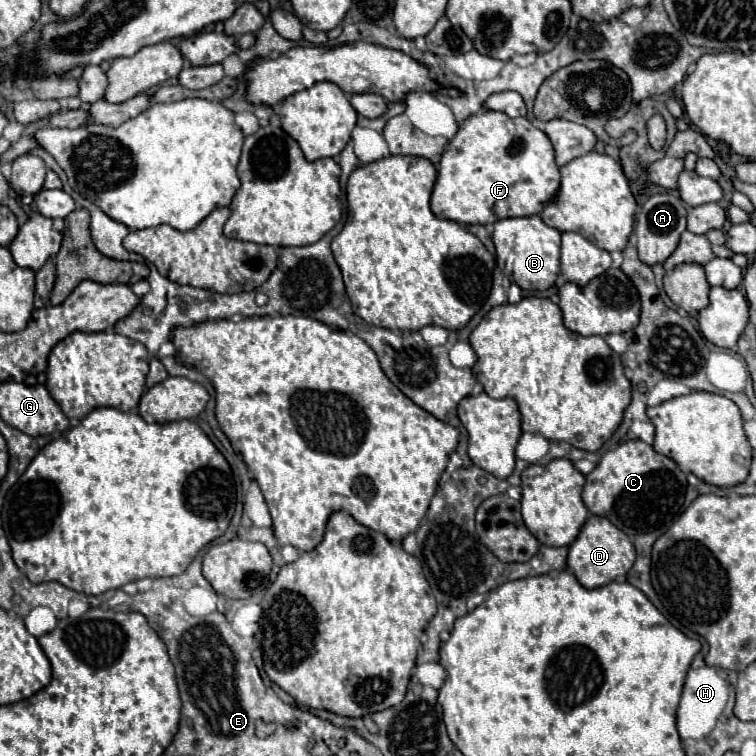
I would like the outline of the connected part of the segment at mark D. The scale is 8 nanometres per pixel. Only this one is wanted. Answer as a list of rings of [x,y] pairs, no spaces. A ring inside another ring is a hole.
[[[589,516],[577,540],[569,546],[567,556],[569,570],[573,570],[575,578],[585,588],[599,588],[617,580],[617,576],[625,576],[631,570],[633,562],[635,562],[635,546],[629,540],[629,536],[601,516]]]

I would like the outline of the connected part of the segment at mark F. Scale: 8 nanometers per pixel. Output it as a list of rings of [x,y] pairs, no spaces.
[[[485,110],[469,116],[459,132],[449,140],[439,164],[439,176],[431,194],[431,210],[437,218],[459,224],[493,224],[497,218],[541,214],[543,206],[559,192],[559,168],[547,134],[535,128],[527,118],[509,118],[505,112]]]

